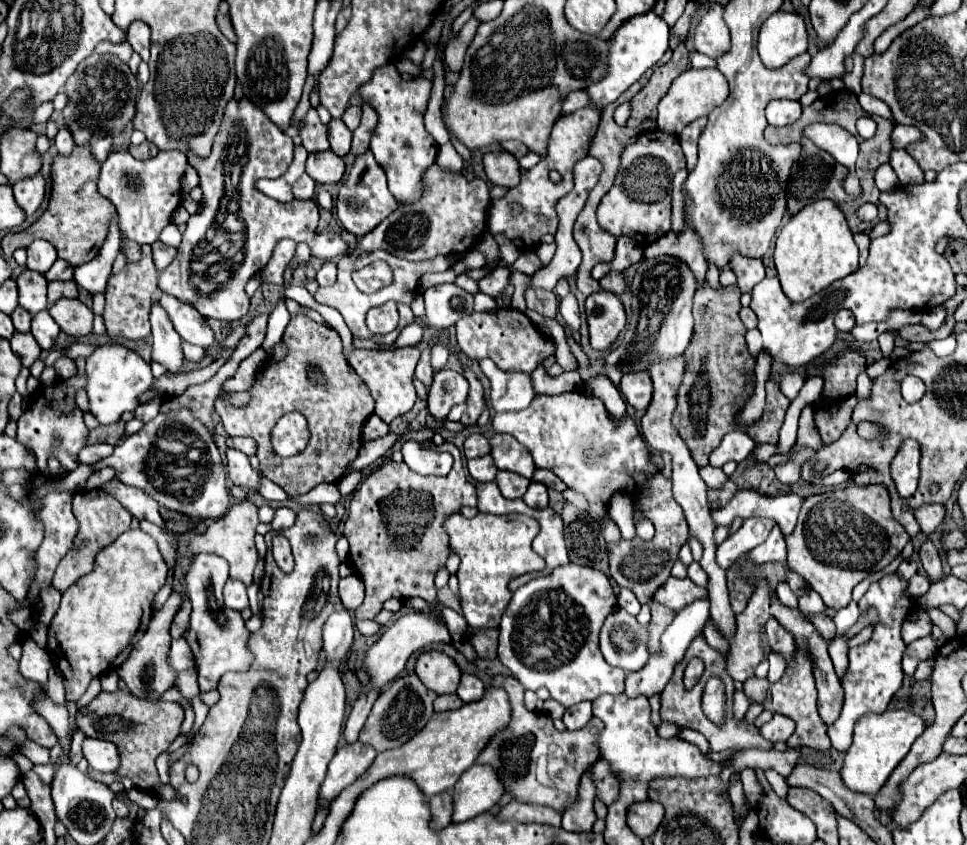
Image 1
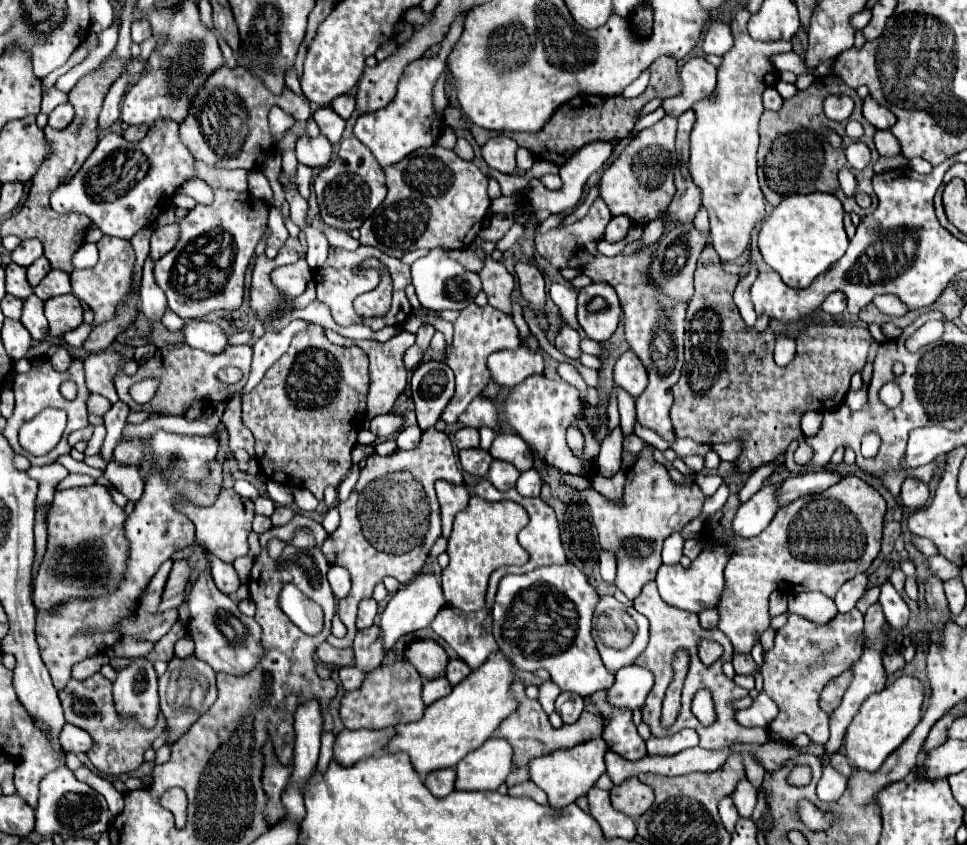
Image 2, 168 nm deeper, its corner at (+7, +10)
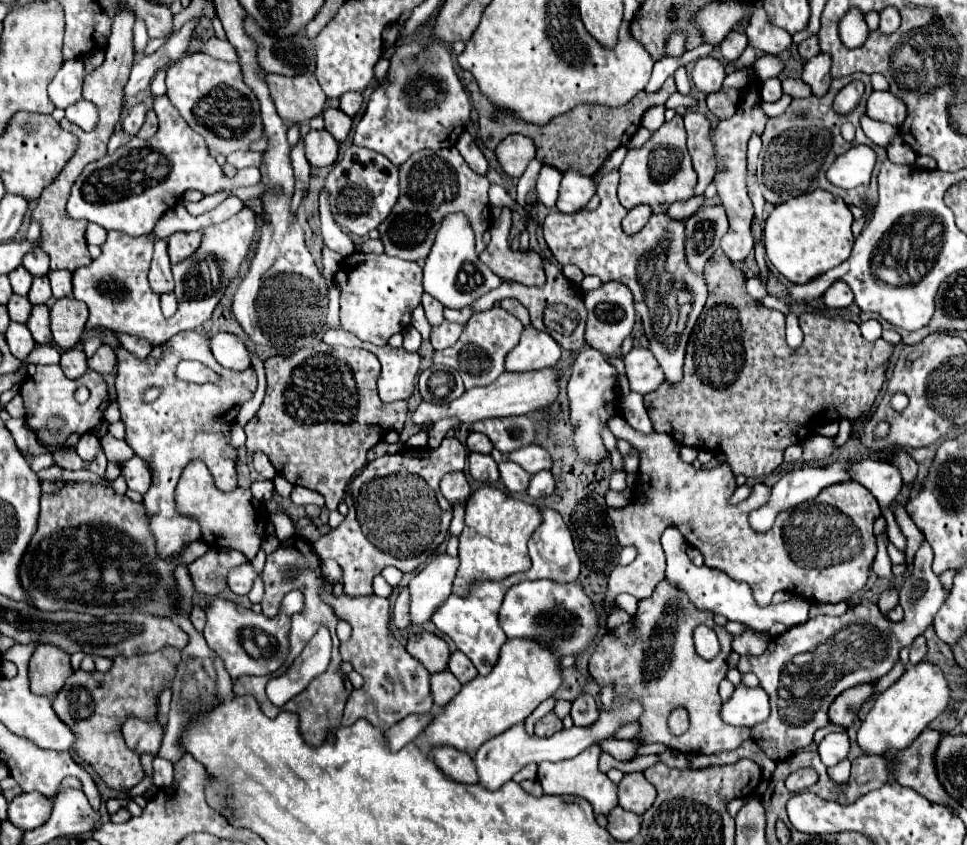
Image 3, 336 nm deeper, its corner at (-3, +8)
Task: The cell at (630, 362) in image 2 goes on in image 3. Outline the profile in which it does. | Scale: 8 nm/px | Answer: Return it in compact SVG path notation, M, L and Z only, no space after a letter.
M646 347L632 349L624 357L624 363L626 363L626 375L630 381L630 389L640 395L646 395L648 391L656 391L660 383L664 381L664 373L658 361Z

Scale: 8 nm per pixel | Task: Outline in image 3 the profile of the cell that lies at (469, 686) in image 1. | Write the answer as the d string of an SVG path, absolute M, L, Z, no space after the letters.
M454 651L454 653L450 655L448 669L454 673L454 677L456 677L462 685L468 683L468 681L472 681L472 679L478 675L476 667L472 665L472 661L470 661L462 651Z

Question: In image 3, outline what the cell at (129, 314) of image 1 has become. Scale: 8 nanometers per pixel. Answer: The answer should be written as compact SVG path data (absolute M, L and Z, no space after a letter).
M100 345L100 349L94 353L94 357L88 359L88 367L96 373L112 373L116 365L116 353L110 345Z

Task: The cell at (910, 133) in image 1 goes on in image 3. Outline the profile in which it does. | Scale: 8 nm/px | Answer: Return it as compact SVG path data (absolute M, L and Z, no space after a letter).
M874 91L868 97L868 117L900 127L906 117L904 103L888 91Z

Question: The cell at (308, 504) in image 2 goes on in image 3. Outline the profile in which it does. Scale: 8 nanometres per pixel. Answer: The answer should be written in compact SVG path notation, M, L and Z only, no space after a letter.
M294 487L292 491L292 501L296 505L306 505L306 503L314 503L318 507L324 507L324 497L312 489L306 489L306 487Z

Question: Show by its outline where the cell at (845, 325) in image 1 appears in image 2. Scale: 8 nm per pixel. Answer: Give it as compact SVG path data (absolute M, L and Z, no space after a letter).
M842 291L830 293L830 295L824 299L824 303L822 303L822 311L830 313L830 315L838 315L838 313L842 313L844 309L846 309L846 297L844 297Z

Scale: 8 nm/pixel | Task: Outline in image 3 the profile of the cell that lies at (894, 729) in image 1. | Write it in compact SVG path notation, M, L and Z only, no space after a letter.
M926 661L908 667L906 673L874 701L864 723L858 729L858 745L866 755L884 755L886 751L902 751L918 739L924 727L934 721L948 705L948 683L942 671Z

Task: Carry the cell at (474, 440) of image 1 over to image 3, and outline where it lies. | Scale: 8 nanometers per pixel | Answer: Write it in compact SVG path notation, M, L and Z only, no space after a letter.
M470 433L466 445L468 445L470 451L478 451L478 453L490 453L494 449L490 439L486 435L482 435L482 433Z

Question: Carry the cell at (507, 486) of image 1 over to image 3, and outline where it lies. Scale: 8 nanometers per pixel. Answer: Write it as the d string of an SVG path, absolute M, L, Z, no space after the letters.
M502 461L498 469L500 469L500 479L510 493L522 493L528 489L530 475L520 465L516 465L514 461Z

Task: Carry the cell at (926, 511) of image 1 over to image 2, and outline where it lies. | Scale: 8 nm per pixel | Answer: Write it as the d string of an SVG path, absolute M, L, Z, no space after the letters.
M908 477L902 483L902 491L900 491L900 499L908 509L920 509L926 505L928 501L928 485L924 485L922 481L918 481L916 477Z

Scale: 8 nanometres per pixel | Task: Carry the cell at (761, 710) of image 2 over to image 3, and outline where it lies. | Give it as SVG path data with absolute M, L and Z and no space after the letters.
M740 683L730 701L722 703L722 719L728 725L754 727L770 717L770 699L762 687L746 687Z

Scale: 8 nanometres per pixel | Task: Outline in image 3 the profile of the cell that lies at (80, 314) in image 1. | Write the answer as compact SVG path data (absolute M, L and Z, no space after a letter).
M70 297L56 299L54 305L50 307L50 325L54 343L60 349L72 349L84 333L86 319L88 319L86 303Z

